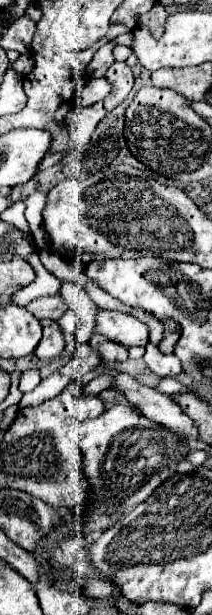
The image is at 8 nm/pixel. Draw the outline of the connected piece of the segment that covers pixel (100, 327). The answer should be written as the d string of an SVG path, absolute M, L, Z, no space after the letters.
M98 309L94 333L100 333L108 337L110 341L126 345L126 347L148 343L148 327L140 323L136 317L120 313L120 311Z

